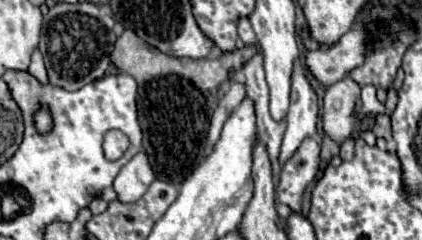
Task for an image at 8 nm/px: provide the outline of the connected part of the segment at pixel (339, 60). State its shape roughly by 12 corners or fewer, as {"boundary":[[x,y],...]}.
{"boundary":[[364,28],[330,48],[306,52],[306,68],[324,86],[364,62]]}

